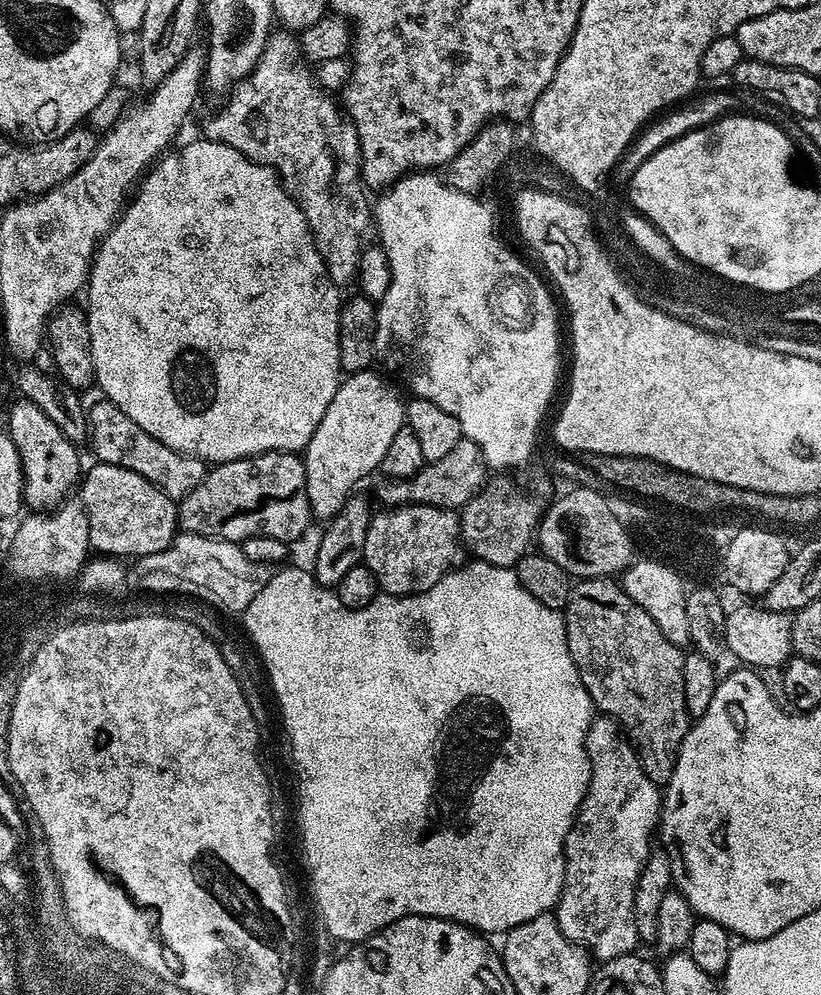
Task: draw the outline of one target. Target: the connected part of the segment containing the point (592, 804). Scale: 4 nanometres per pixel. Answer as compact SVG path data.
M603 714L597 715L595 719L593 719L592 725L588 727L584 745L586 746L586 754L590 758L592 773L590 774L588 793L584 795L584 800L580 803L576 821L572 823L572 829L566 834L566 842L564 843L564 885L562 886L560 901L556 903L554 909L554 915L556 925L560 927L562 934L567 940L573 940L575 944L579 944L581 948L587 951L593 961L603 962L613 960L619 956L627 956L637 951L636 944L638 945L640 935L636 929L636 919L634 918L634 890L638 886L638 878L642 874L642 866L648 861L650 855L648 839L650 839L651 836L653 839L654 829L658 824L662 792L657 784L650 782L650 778L646 778L646 774L640 765L640 757L636 755L635 748L622 739L622 729L612 717Z

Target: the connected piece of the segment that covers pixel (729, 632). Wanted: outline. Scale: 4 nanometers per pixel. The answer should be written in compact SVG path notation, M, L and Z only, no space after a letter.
M727 582L718 586L716 594L719 602L727 608L725 613L725 649L729 650L740 660L739 663L758 670L764 668L781 667L786 664L792 654L791 624L789 613L769 610L763 606L754 607L749 597L738 590L736 586L730 586Z

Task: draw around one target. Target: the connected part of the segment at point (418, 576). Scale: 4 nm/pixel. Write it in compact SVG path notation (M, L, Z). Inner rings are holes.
M401 504L399 506L389 507L388 512L377 511L370 522L370 530L366 530L366 546L364 547L363 563L371 570L376 579L379 591L389 596L414 596L417 592L425 592L430 590L430 586L434 586L434 582L438 582L448 571L457 563L456 555L462 552L462 543L460 536L460 517L455 511L446 508L435 508L434 506L426 506L425 504Z

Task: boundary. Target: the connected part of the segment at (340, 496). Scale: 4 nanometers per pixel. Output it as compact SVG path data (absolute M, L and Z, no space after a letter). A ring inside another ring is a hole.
M375 369L349 373L335 391L334 398L326 408L318 429L311 435L310 442L302 453L304 469L306 470L306 494L310 502L311 512L315 519L327 521L336 516L338 510L345 505L348 497L355 491L354 486L370 472L379 469L386 449L398 430L405 427L405 401L388 385L386 379L375 373Z

